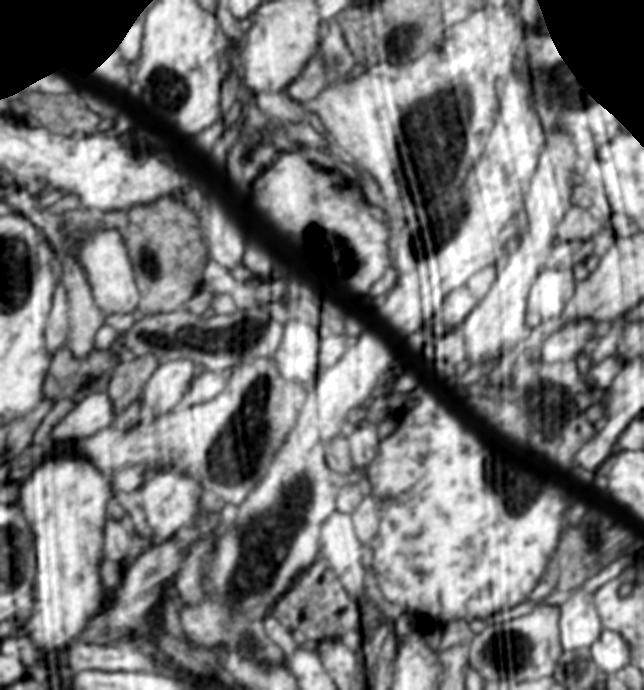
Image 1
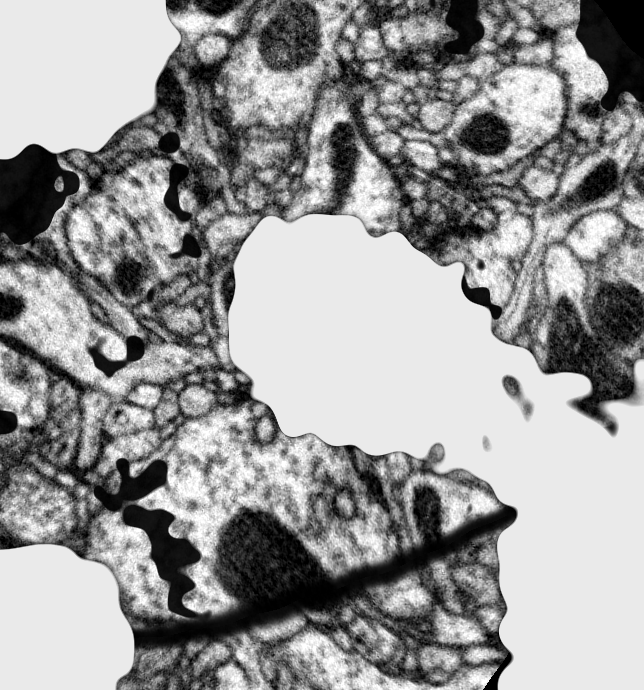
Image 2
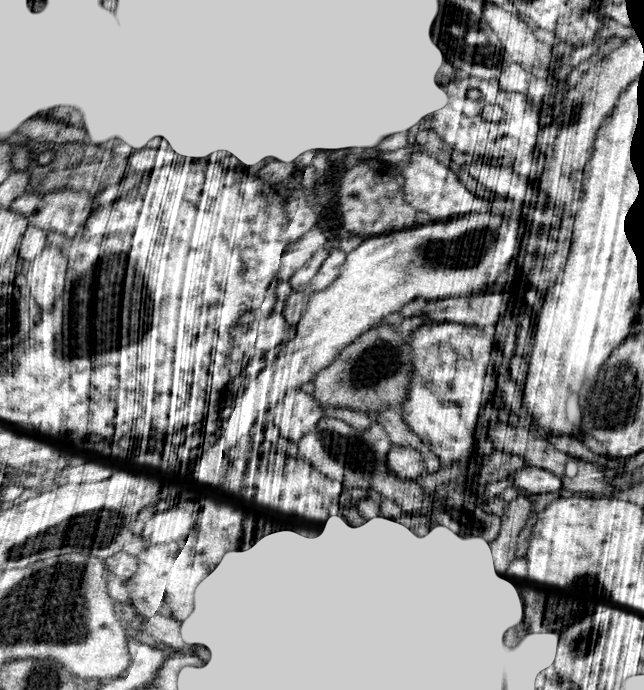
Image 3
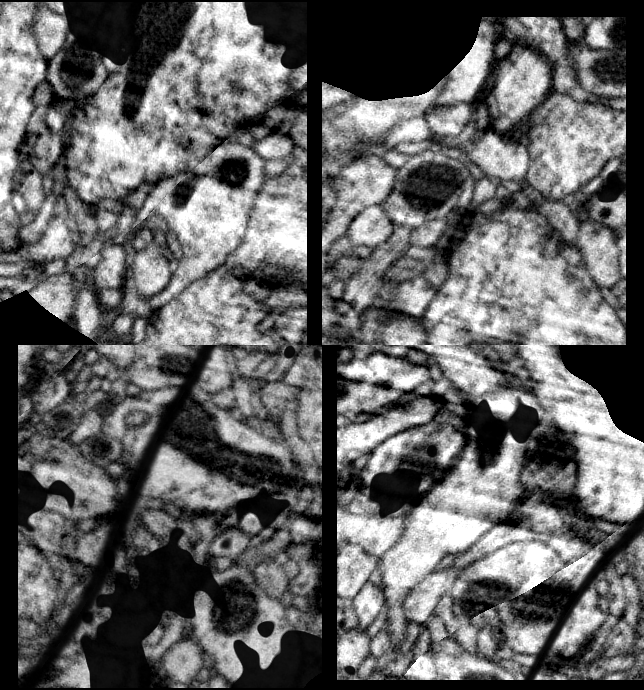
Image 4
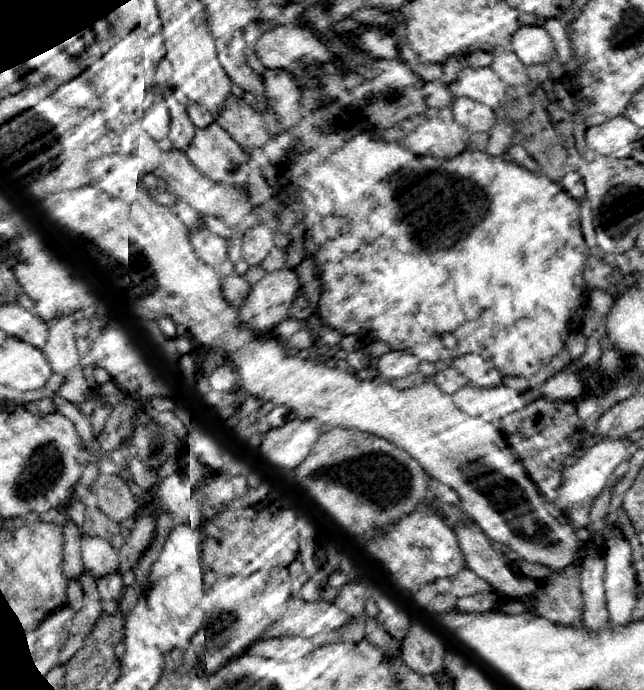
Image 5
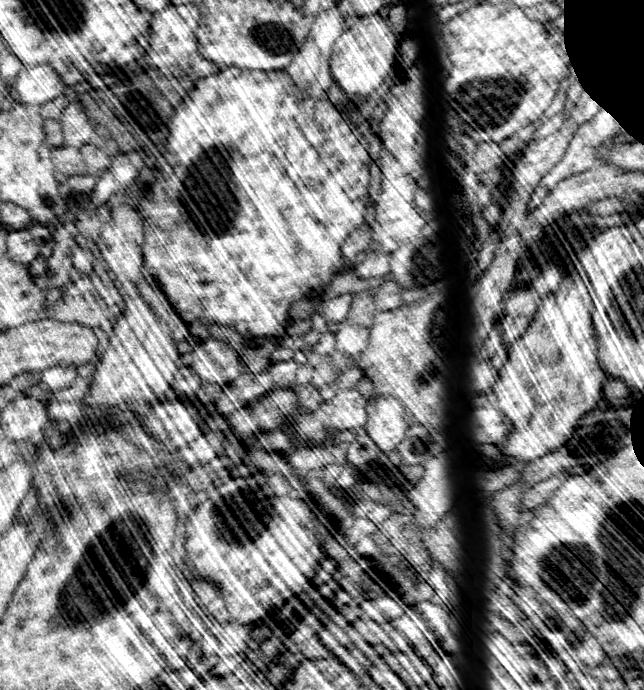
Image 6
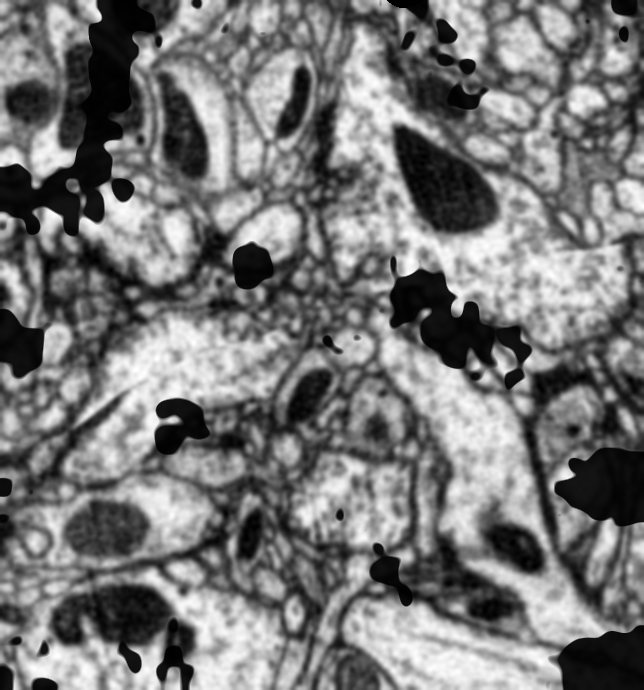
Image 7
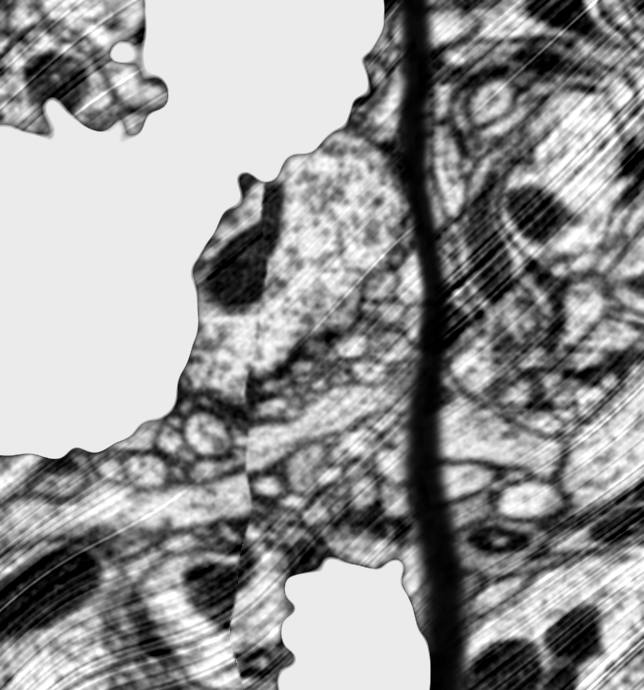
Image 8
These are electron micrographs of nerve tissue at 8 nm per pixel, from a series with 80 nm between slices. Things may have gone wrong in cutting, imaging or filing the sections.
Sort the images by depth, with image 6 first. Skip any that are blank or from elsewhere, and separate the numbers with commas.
6, 8, 1, 5, 3, 7, 2, 4

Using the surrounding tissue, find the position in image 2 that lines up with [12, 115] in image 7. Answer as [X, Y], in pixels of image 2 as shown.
[625, 283]

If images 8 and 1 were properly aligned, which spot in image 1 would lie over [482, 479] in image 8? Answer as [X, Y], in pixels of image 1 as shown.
[142, 406]

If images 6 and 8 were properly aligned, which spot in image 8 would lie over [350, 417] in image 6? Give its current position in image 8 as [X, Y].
[356, 461]

